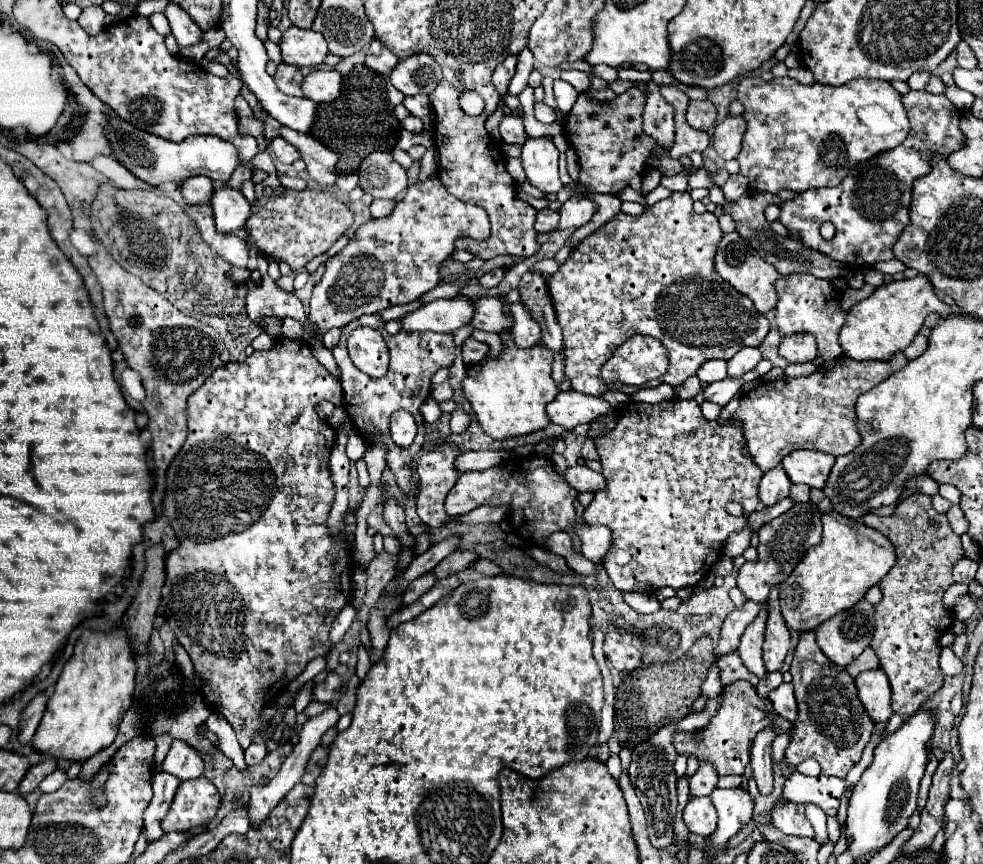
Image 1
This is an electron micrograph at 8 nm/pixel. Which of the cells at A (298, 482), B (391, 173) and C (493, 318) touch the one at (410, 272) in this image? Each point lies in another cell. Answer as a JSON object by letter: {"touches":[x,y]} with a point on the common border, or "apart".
{"A":{"touches":[321,363]},"B":{"touches":[402,193]},"C":"apart"}

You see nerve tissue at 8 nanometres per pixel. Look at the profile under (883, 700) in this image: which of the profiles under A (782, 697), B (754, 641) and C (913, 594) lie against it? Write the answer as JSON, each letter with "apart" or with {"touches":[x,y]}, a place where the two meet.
{"A":"apart","B":"apart","C":{"touches":[890,687]}}

